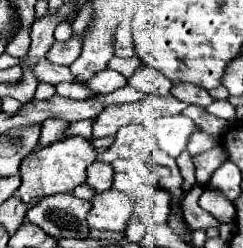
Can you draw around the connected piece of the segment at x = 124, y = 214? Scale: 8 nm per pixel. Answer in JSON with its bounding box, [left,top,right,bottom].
[89,188,133,230]

